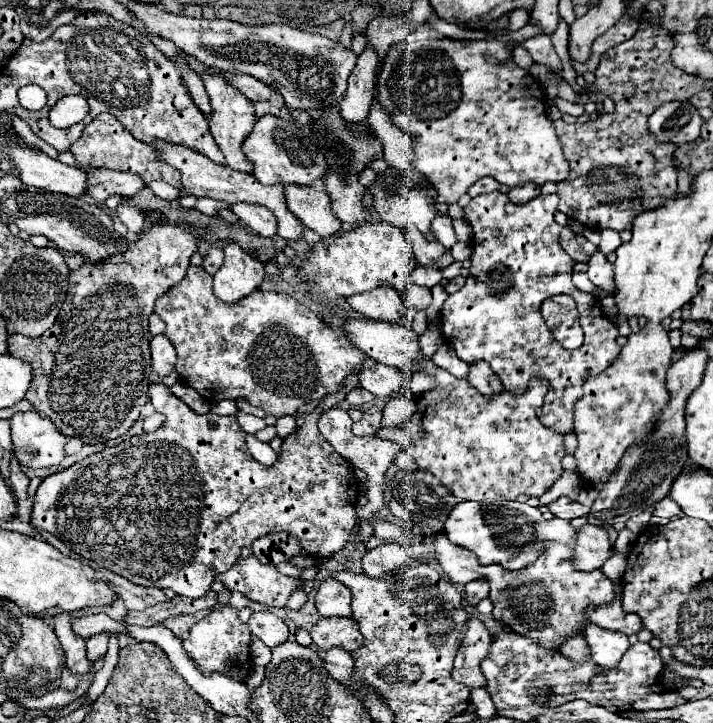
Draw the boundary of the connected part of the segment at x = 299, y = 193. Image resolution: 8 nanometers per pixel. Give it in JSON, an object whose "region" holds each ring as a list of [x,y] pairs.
{"region":[[[317,186],[311,188],[287,188],[285,198],[289,210],[321,238],[339,234],[343,222],[333,216],[329,194]]]}

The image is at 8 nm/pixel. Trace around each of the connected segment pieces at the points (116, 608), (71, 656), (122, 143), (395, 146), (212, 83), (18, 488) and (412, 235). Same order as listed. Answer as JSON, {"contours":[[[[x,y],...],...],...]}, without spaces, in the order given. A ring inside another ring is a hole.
{"contours":[[[[119,598],[119,600],[115,600],[115,604],[111,604],[111,608],[87,608],[87,610],[83,610],[83,612],[77,612],[77,614],[73,614],[75,618],[77,616],[81,616],[81,614],[97,614],[97,612],[103,612],[103,614],[107,614],[107,616],[111,616],[113,620],[123,620],[123,616],[127,614],[127,608],[123,606],[123,598]]],[[[55,616],[55,634],[65,652],[65,666],[71,674],[79,676],[89,670],[89,660],[85,654],[85,640],[71,630],[71,616]]],[[[99,114],[97,118],[93,118],[91,124],[87,124],[87,128],[83,130],[83,136],[71,146],[71,152],[81,164],[93,164],[99,168],[109,168],[119,172],[135,172],[145,180],[145,184],[154,180],[163,180],[175,188],[181,186],[179,170],[165,164],[159,158],[159,152],[149,148],[145,142],[133,138],[133,134],[111,114]]],[[[377,100],[371,102],[371,112],[367,124],[375,138],[383,144],[383,158],[389,166],[401,172],[415,172],[415,152],[407,134],[399,130],[397,124],[391,122],[387,112],[381,108]]],[[[201,76],[201,78],[205,82],[205,88],[211,98],[211,106],[213,106],[213,114],[209,118],[209,130],[211,130],[215,144],[225,154],[229,168],[233,168],[237,172],[253,174],[253,164],[243,156],[243,150],[241,150],[243,140],[253,132],[253,126],[257,122],[255,112],[253,112],[253,102],[249,102],[241,92],[235,92],[235,88],[227,86],[223,76]]],[[[11,460],[11,476],[9,476],[9,482],[11,482],[11,488],[15,492],[15,496],[19,500],[27,500],[29,494],[27,494],[27,486],[29,486],[29,478],[21,472],[21,466]]],[[[407,224],[407,226],[403,228],[403,236],[405,236],[405,240],[413,246],[413,252],[415,252],[415,256],[417,256],[417,262],[419,262],[421,266],[427,266],[427,268],[437,266],[439,256],[445,252],[445,248],[443,248],[437,240],[421,234],[415,224]]]]}

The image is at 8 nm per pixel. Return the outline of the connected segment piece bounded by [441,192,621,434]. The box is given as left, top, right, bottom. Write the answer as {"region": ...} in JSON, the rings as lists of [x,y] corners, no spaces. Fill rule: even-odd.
{"region":[[[491,192],[491,194],[481,194],[481,196],[475,196],[465,208],[463,208],[463,212],[465,212],[465,220],[471,224],[471,228],[473,228],[473,256],[471,256],[471,274],[469,274],[469,278],[467,278],[467,282],[465,282],[465,286],[457,292],[457,294],[451,294],[447,300],[445,300],[445,304],[443,304],[443,310],[441,310],[441,314],[443,314],[443,318],[441,318],[441,324],[443,324],[443,336],[447,338],[447,342],[451,342],[453,344],[453,348],[455,348],[455,352],[457,352],[457,356],[463,360],[463,362],[467,362],[467,364],[475,364],[475,362],[479,362],[479,360],[485,360],[489,366],[491,366],[491,370],[501,378],[501,382],[503,382],[503,386],[505,386],[505,390],[507,392],[513,392],[513,394],[521,394],[521,392],[525,392],[527,390],[527,384],[529,384],[529,380],[531,378],[541,378],[541,380],[547,380],[549,382],[549,390],[551,392],[547,392],[547,396],[545,396],[545,404],[543,404],[543,408],[539,408],[539,412],[537,412],[537,416],[539,416],[539,420],[547,426],[547,428],[551,428],[553,432],[557,432],[557,434],[569,434],[569,432],[573,432],[573,420],[575,420],[575,414],[573,414],[573,410],[575,410],[575,402],[583,396],[583,384],[585,384],[585,380],[589,378],[589,376],[597,376],[599,372],[603,372],[603,370],[607,370],[615,360],[617,360],[617,356],[621,354],[621,348],[619,348],[619,344],[617,344],[617,336],[619,336],[619,332],[617,332],[617,326],[613,326],[613,322],[603,314],[603,310],[601,310],[601,302],[593,296],[593,294],[585,294],[585,292],[581,292],[579,288],[575,288],[575,284],[571,282],[571,274],[573,274],[573,266],[575,266],[575,260],[559,246],[559,234],[561,234],[561,226],[553,220],[553,214],[555,214],[555,210],[557,210],[557,194],[551,194],[551,196],[537,196],[537,198],[533,198],[533,200],[529,200],[527,204],[513,204],[509,198],[507,198],[507,194],[501,194],[501,192]],[[499,268],[505,268],[505,272],[511,276],[509,280],[505,280],[503,284],[499,282],[499,280],[493,280],[495,278],[495,274],[499,272]],[[557,294],[569,294],[575,302],[577,302],[577,308],[579,308],[579,316],[581,316],[581,328],[585,328],[585,342],[583,342],[583,346],[581,348],[577,348],[577,350],[565,350],[563,346],[559,346],[557,344],[557,340],[551,336],[551,332],[549,332],[549,328],[547,328],[547,324],[545,324],[545,320],[543,320],[543,316],[541,316],[541,302],[543,300],[547,300],[549,296],[557,296]]]}

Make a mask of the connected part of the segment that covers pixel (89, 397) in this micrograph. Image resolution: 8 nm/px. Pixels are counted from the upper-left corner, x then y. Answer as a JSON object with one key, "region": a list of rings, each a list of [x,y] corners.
{"region":[[[163,222],[155,224],[141,234],[141,238],[129,244],[127,252],[113,256],[103,264],[83,264],[71,272],[73,290],[65,300],[55,324],[39,338],[9,336],[9,354],[19,360],[31,362],[35,368],[35,384],[27,392],[27,400],[35,410],[47,418],[69,438],[79,438],[85,444],[101,444],[121,438],[131,430],[139,418],[141,406],[147,402],[147,390],[151,384],[151,354],[149,354],[149,330],[147,318],[153,312],[155,298],[163,296],[167,288],[183,280],[189,258],[197,250],[197,238],[187,224]]]}

